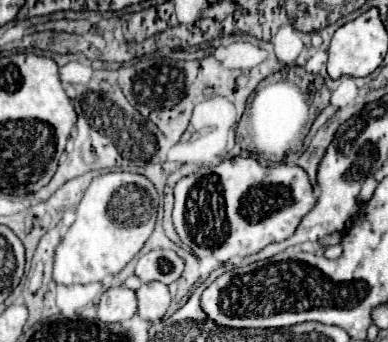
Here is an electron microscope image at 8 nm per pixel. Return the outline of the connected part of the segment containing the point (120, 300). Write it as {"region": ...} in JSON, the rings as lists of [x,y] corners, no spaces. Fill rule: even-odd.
{"region":[[[126,286],[108,288],[98,302],[102,322],[124,322],[136,314],[136,294]]]}

